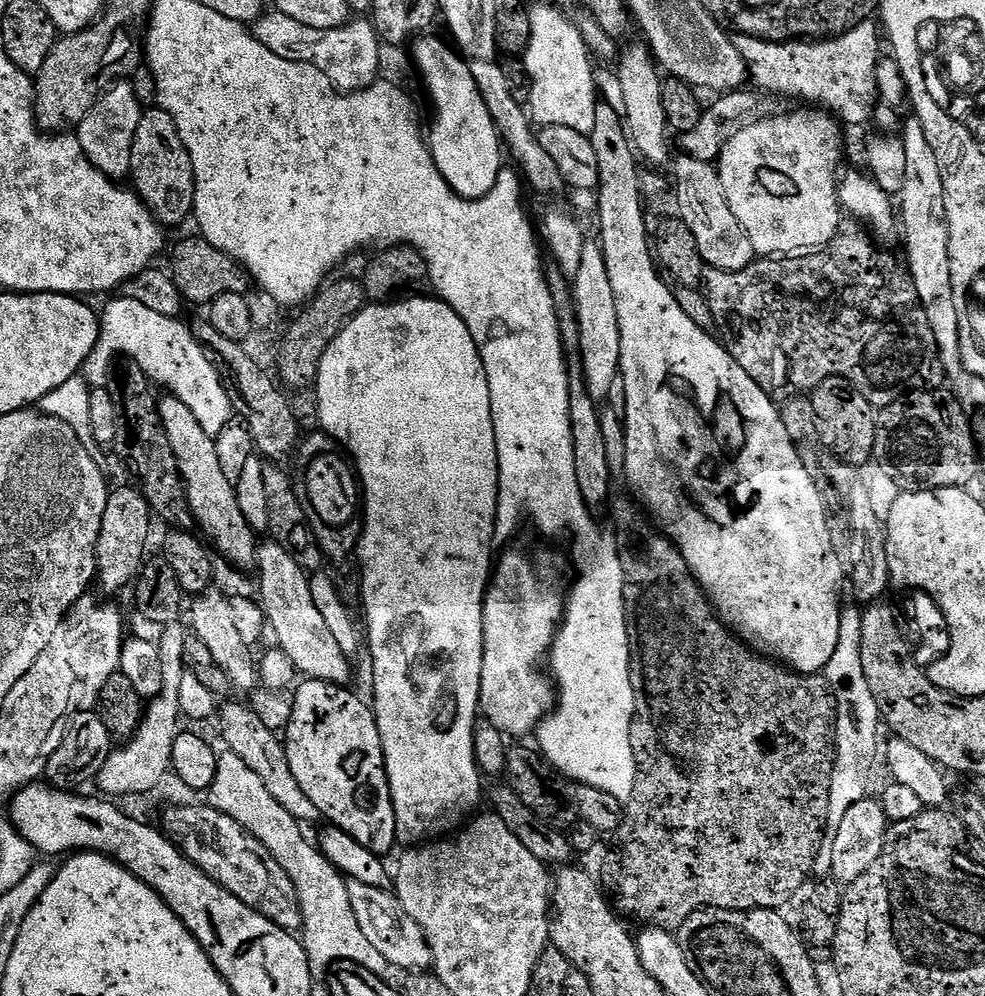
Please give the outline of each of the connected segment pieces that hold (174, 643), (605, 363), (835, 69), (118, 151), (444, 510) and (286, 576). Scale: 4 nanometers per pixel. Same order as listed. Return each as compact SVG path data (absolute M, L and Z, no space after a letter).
M179 623L167 625L163 629L164 632L158 639L158 647L160 649L160 669L162 670L162 688L157 696L153 696L150 703L147 705L146 711L143 713L143 720L139 728L131 739L123 746L117 747L109 752L106 762L102 766L98 777L98 788L101 793L104 793L110 798L121 798L128 795L138 795L140 793L151 793L157 789L159 780L170 771L172 767L172 751L174 750L174 738L182 724L180 707L178 706L178 686L182 686L182 678L185 674L184 666L184 637L185 629L179 628Z
M585 239L580 255L578 274L571 281L572 298L576 302L576 317L580 327L580 358L584 361L584 379L593 397L601 398L613 391L612 383L620 371L620 347L622 338L618 330L618 306L614 306L614 289L610 286L610 274L606 274L606 258L599 239Z
M866 19L862 23L859 23L858 26L852 27L850 31L846 32L846 34L825 37L817 41L788 40L786 43L774 43L773 40L754 38L752 35L742 35L740 33L737 33L733 37L733 40L735 42L735 49L738 50L740 55L742 55L743 61L748 64L749 79L751 80L751 83L755 83L753 85L757 89L774 96L779 96L778 94L782 94L784 96L792 96L794 98L798 97L810 102L814 102L816 104L813 105L827 108L835 115L838 115L845 125L848 123L852 126L862 126L866 123L869 125L873 121L875 108L877 108L878 104L880 103L879 92L877 90L877 62L882 56L882 52L880 52L880 40L882 44L882 36L877 23L876 26L874 23L876 22L872 21L871 19Z
M116 82L101 91L94 106L90 106L90 114L86 114L86 118L82 118L82 122L74 129L76 140L82 146L86 158L97 170L114 181L124 182L129 179L134 134L138 134L138 122L144 113L145 109L135 97L131 83Z
M421 294L400 298L395 302L372 302L365 306L359 314L349 319L334 342L330 342L326 354L322 354L314 385L320 424L328 428L330 435L336 436L338 443L344 444L345 453L352 452L356 459L354 464L358 469L358 480L362 485L362 531L358 557L361 564L360 588L364 591L364 620L368 623L366 648L372 651L372 668L376 671L372 676L372 696L376 699L374 711L396 815L396 842L400 846L419 846L455 833L477 811L476 803L482 800L482 773L476 760L475 726L480 712L484 657L484 594L494 571L492 540L497 539L496 499L500 477L494 418L490 410L490 386L478 346L470 330L466 330L466 322L458 318L450 305L439 298L427 300L426 297Z
M274 542L261 543L256 554L255 567L260 568L260 596L258 595L258 603L264 609L265 616L268 617L268 628L270 632L276 635L275 643L286 654L286 658L290 658L290 662L294 662L297 673L301 677L310 680L325 680L331 684L341 686L351 685L352 668L349 657L342 654L342 650L338 650L338 641L330 635L330 630L326 626L326 621L322 619L322 613L319 612L318 606L314 606L314 598L310 598L310 579L309 573L298 566L298 562L294 562L294 558L290 558L290 554L286 554L286 550L282 550L282 546L278 546Z

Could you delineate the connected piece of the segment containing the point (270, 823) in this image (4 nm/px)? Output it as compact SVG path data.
M224 750L217 755L214 782L207 794L211 807L234 818L234 822L242 825L249 836L262 842L262 846L266 846L266 850L270 850L270 854L278 862L278 866L282 866L282 870L286 870L290 882L294 882L294 890L300 899L302 922L304 923L302 943L308 955L308 965L313 977L320 978L320 975L323 977L332 968L334 960L333 957L328 957L328 948L370 949L369 939L362 934L361 927L358 926L354 916L354 910L351 909L350 894L347 893L345 877L336 871L335 866L324 857L323 852L313 841L311 844L304 837L304 832L300 829L303 828L301 821L286 814L286 810L282 810L282 806L278 806L278 802L274 802L274 798L270 798L270 790L266 790L266 786L262 786L262 778L258 778L258 774L254 774L254 770L250 770L250 766L246 766L246 762L242 762L242 758L238 758L238 754Z

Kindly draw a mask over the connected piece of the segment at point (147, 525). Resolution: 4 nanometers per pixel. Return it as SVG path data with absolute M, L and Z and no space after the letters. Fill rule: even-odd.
M135 486L120 488L111 493L106 502L106 514L102 514L102 530L96 547L96 570L98 573L98 588L104 592L120 592L124 587L131 585L140 573L141 567L146 560L144 551L148 548L148 535L152 532L154 517L152 509L148 507L146 498Z

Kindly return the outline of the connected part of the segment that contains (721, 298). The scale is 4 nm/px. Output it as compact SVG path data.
M844 222L840 225L840 231L836 237L825 245L821 250L812 250L807 254L792 254L787 258L757 258L752 261L749 268L743 268L737 272L727 272L717 268L708 268L704 273L704 283L702 291L708 297L708 305L714 314L714 322L718 322L718 336L730 355L758 382L758 386L773 403L781 404L789 400L792 396L808 394L818 387L828 377L841 377L852 388L858 390L860 394L873 408L883 410L893 404L895 400L901 399L917 390L927 389L936 379L941 379L942 372L938 364L938 353L934 342L934 330L930 330L930 322L926 318L926 310L921 308L918 290L914 286L911 277L905 271L892 272L886 270L886 274L880 274L876 264L880 263L881 255L878 255L874 245L873 237L859 223Z

